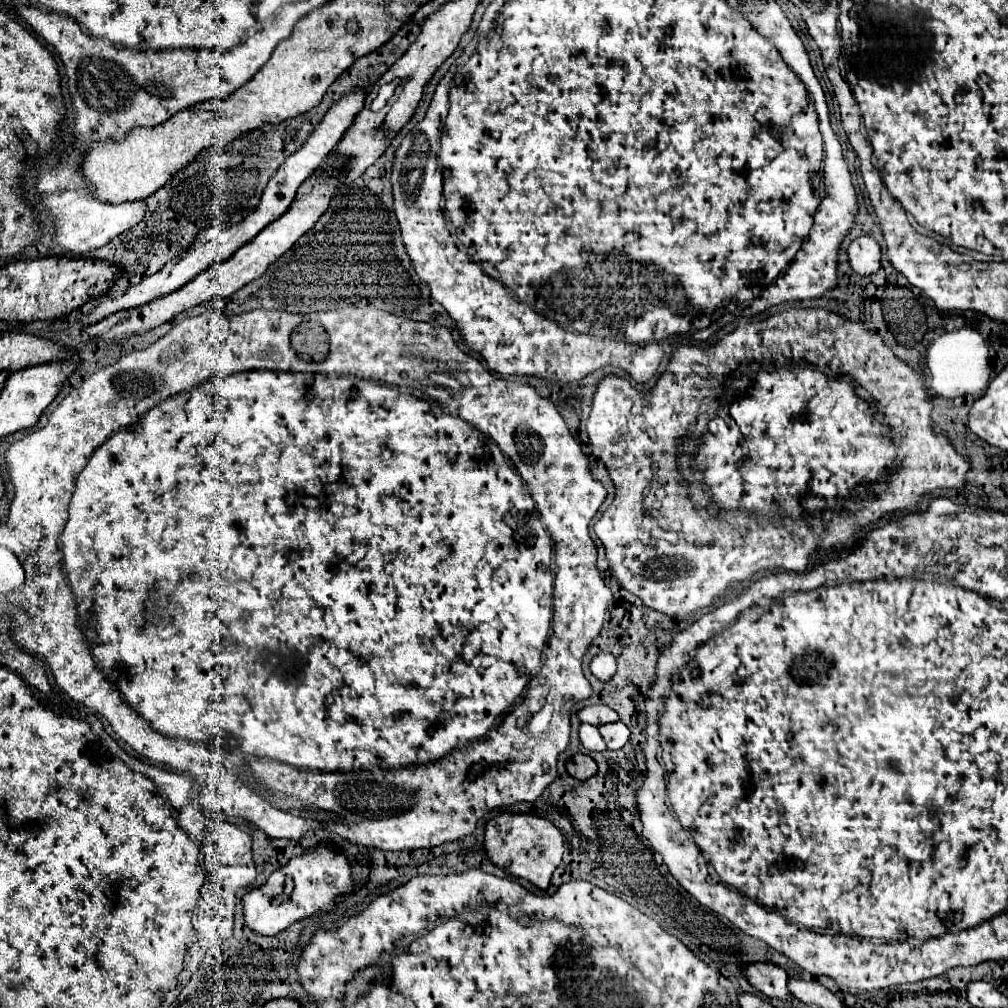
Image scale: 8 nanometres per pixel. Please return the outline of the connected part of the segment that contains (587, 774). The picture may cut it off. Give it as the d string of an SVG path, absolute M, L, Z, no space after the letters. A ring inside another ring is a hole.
M576 754L574 758L570 758L570 760L566 762L566 770L568 770L568 774L570 774L572 778L588 780L588 778L592 778L592 776L598 772L598 766L596 766L596 762L594 762L590 756L586 756L586 754Z

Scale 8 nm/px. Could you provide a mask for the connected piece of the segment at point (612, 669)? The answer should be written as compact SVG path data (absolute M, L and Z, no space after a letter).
M598 654L592 662L590 662L590 670L592 674L602 680L602 682L608 682L612 680L612 676L616 674L616 658L612 654Z

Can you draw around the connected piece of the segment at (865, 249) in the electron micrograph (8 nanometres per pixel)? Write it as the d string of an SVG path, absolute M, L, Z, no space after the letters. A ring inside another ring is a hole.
M866 234L866 236L858 236L850 242L848 246L848 260L850 266L856 274L872 274L880 268L880 246L878 242Z

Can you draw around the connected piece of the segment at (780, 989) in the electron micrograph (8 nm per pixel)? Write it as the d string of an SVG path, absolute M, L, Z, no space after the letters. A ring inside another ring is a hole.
M766 962L750 964L744 968L744 976L750 978L750 984L768 998L778 998L778 1000L792 1000L794 998L788 990L786 970L782 970L774 964L766 964Z

